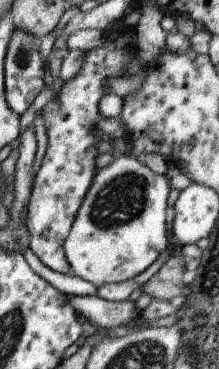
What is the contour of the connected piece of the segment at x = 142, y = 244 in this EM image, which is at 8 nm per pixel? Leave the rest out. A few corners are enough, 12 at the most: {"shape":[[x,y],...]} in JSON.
{"shape":[[130,155],[94,173],[62,250],[99,287],[164,253],[170,189]]}

